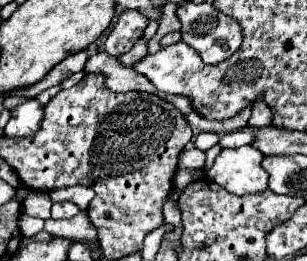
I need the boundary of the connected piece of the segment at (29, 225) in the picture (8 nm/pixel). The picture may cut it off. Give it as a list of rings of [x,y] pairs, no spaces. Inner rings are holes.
[[[22,213],[22,217],[20,217],[20,229],[22,229],[22,235],[26,237],[26,239],[32,239],[36,233],[40,233],[42,231],[42,219],[38,219],[38,217],[30,217],[30,215],[26,215],[26,213]]]

